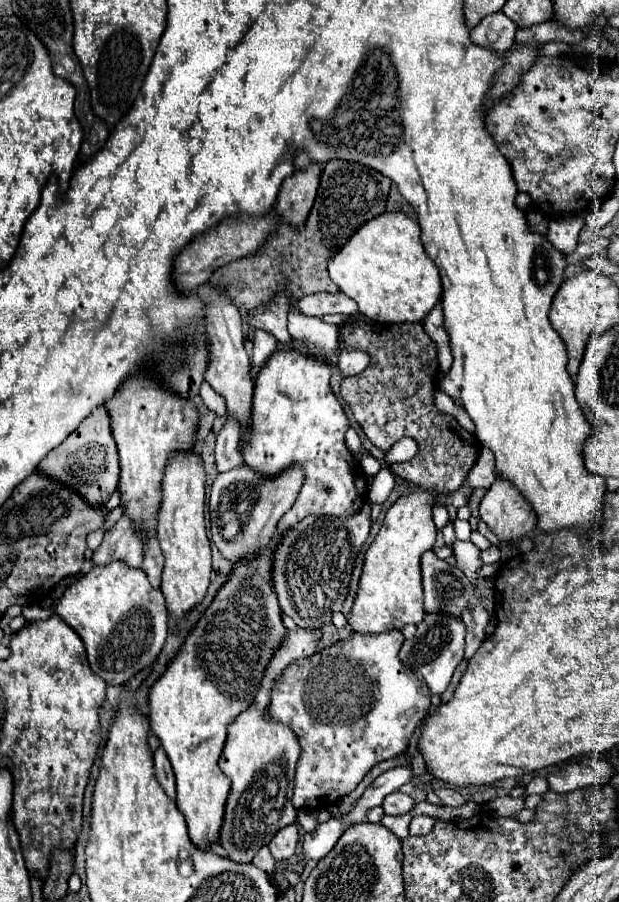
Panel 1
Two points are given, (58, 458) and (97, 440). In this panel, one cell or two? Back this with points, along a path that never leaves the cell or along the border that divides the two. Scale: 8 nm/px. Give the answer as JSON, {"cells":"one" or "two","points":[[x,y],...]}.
{"cells":"one","points":[[66,450]]}

